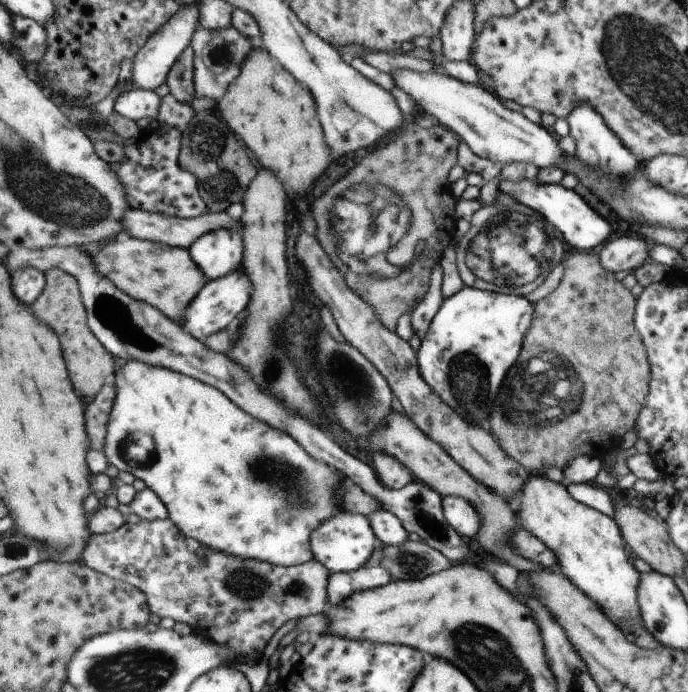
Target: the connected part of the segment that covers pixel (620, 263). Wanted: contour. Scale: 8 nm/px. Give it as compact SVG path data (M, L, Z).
M621 232L621 234L600 248L597 255L602 267L609 272L625 270L625 272L632 273L649 260L647 241L641 238L633 238L633 236L629 237L626 232Z

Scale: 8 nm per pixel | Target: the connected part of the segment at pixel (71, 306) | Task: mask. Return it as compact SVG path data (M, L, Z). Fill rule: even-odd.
M53 268L46 272L46 285L43 294L35 302L35 316L51 326L59 335L63 354L67 356L71 380L75 390L88 400L93 400L101 392L105 383L113 379L118 369L117 358L111 354L88 325L88 312L83 304L79 281L71 273L61 268Z

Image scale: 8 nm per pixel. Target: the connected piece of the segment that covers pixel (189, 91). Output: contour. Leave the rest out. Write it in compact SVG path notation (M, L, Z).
M187 46L182 54L175 59L174 66L170 68L166 75L166 85L169 94L177 102L190 103L193 100L193 68L192 68L192 48Z

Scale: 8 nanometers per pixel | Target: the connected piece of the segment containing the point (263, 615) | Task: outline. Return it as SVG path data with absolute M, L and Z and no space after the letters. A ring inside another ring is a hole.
M139 519L139 522L125 523L119 530L109 534L92 534L85 546L82 562L97 572L115 580L123 580L141 590L155 620L169 617L175 622L183 622L190 626L194 634L229 648L231 652L247 658L247 662L259 660L267 640L281 624L322 613L327 607L326 587L330 572L319 561L311 559L303 564L285 567L223 554L200 545L193 538L184 537L169 519L153 522Z

